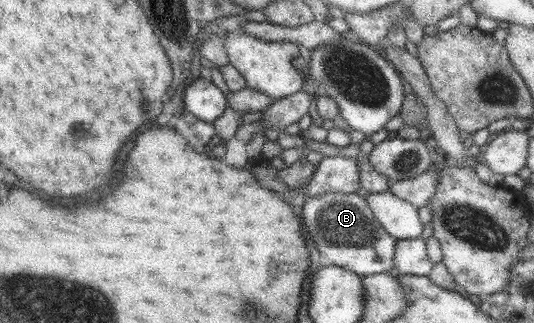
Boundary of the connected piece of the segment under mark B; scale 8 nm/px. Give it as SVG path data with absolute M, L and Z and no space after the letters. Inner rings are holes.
M327 192L305 199L301 207L301 219L307 227L309 239L314 241L315 249L320 253L323 262L335 265L346 271L351 271L357 276L373 275L375 273L386 273L393 266L394 245L397 239L391 237L381 224L375 219L363 197L353 193Z

